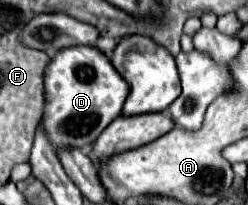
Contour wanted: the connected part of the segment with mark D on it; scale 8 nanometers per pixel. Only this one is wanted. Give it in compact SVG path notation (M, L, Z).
M90 46L60 50L44 70L44 112L40 120L42 132L54 146L54 152L92 144L100 132L120 116L128 92L128 84L100 50Z

